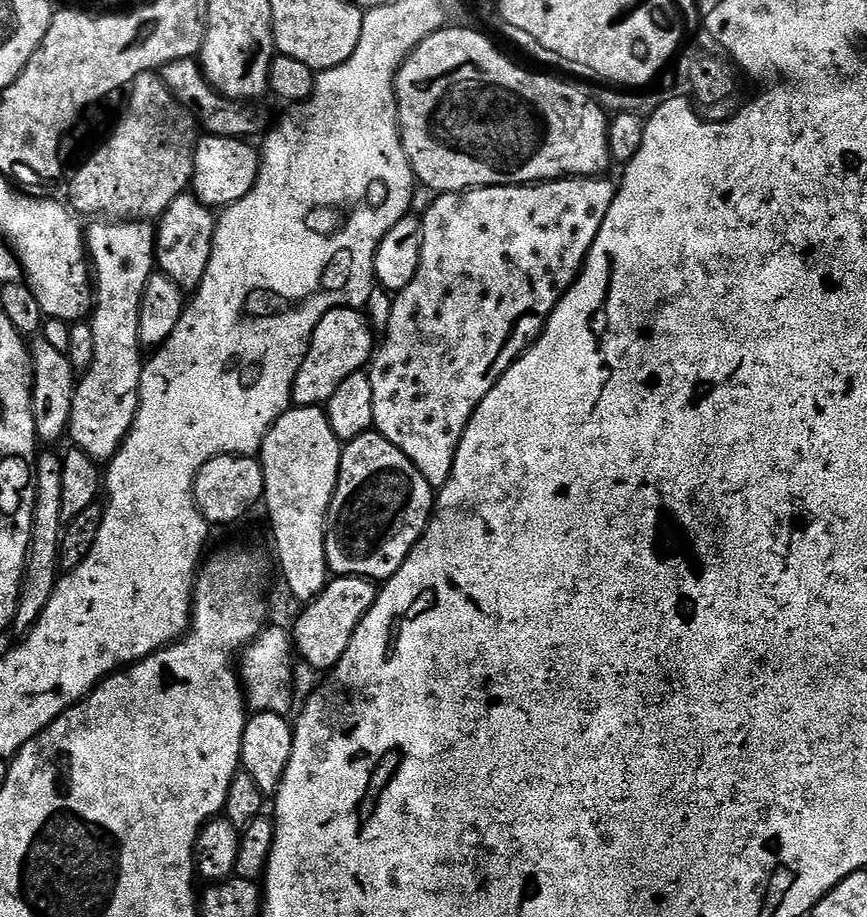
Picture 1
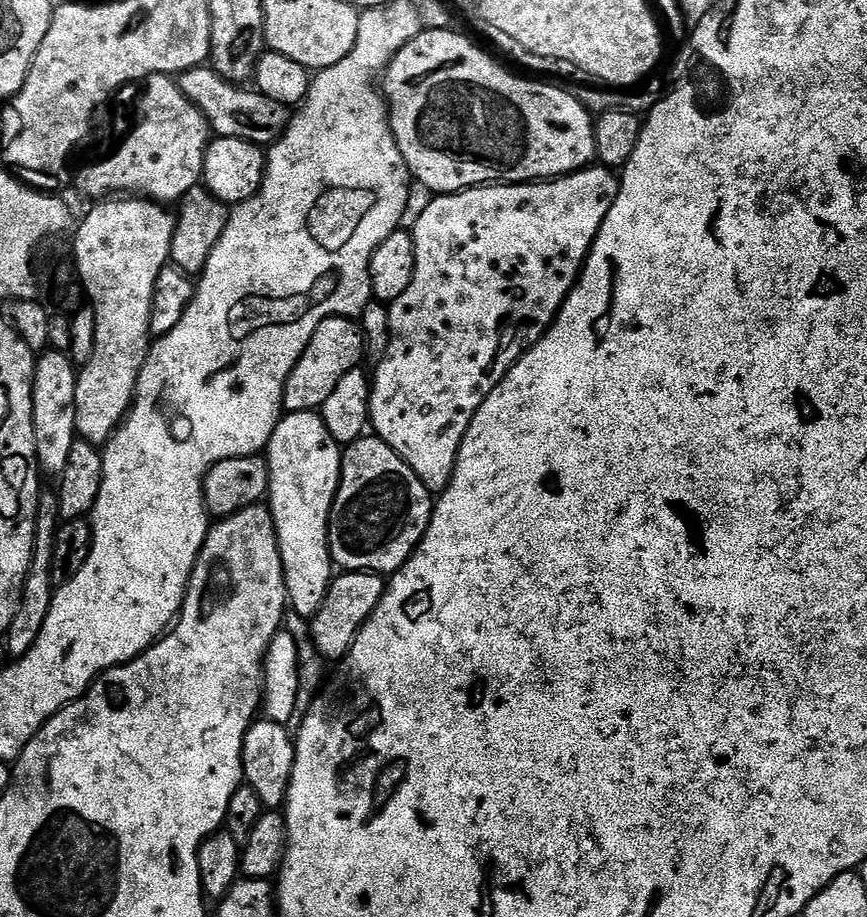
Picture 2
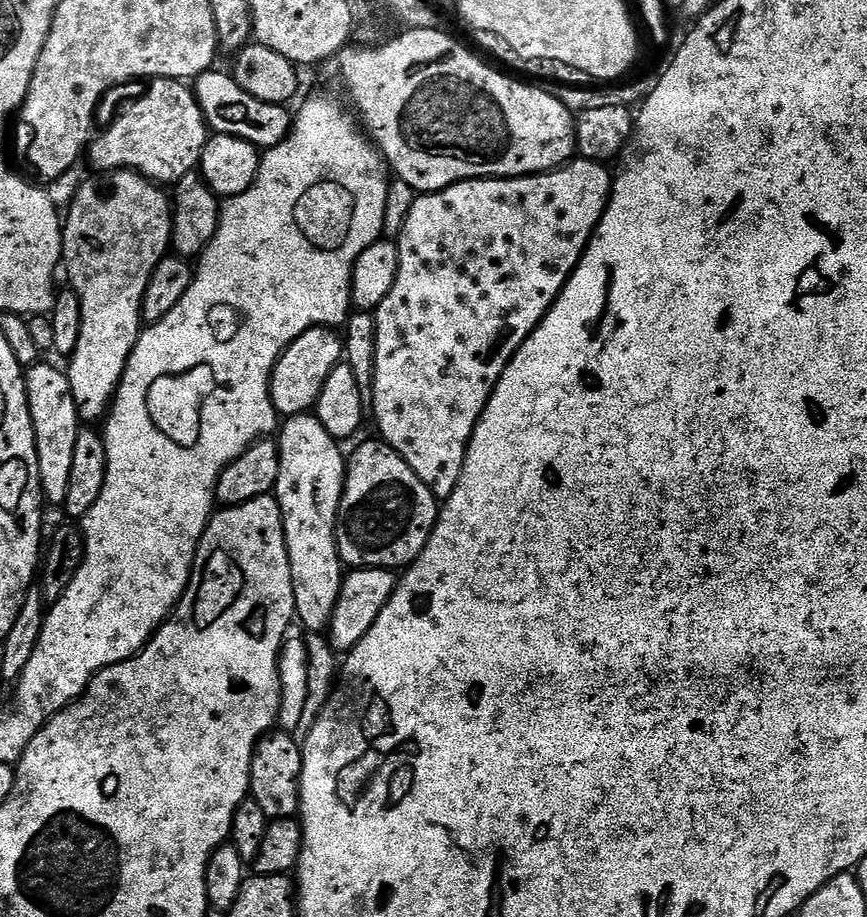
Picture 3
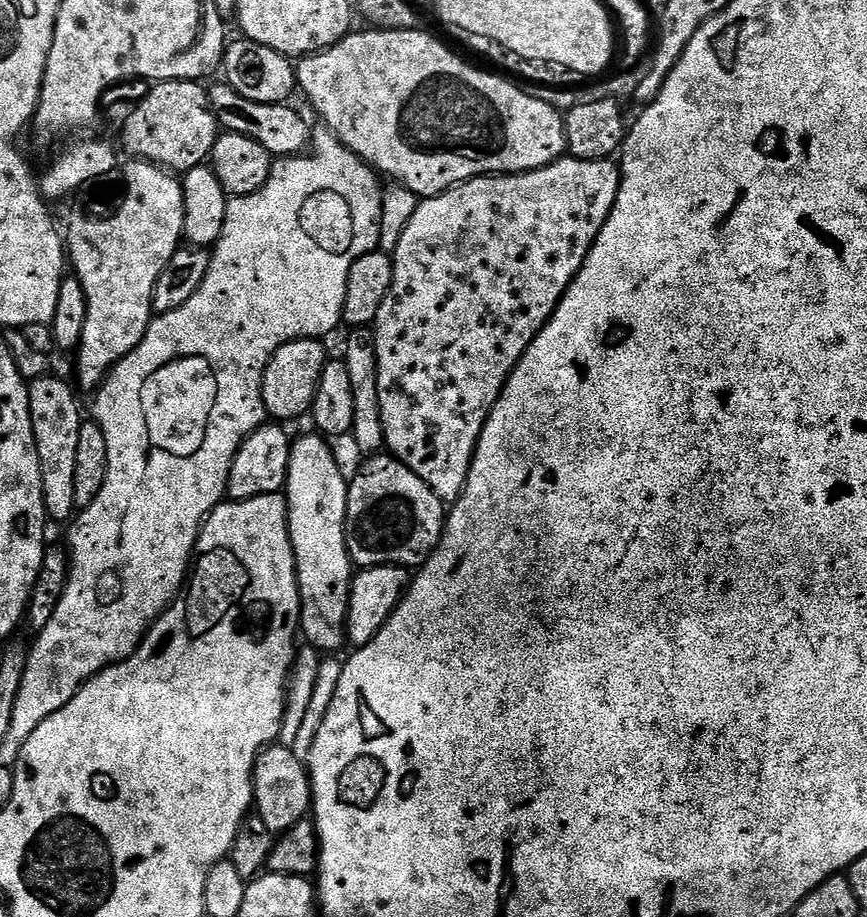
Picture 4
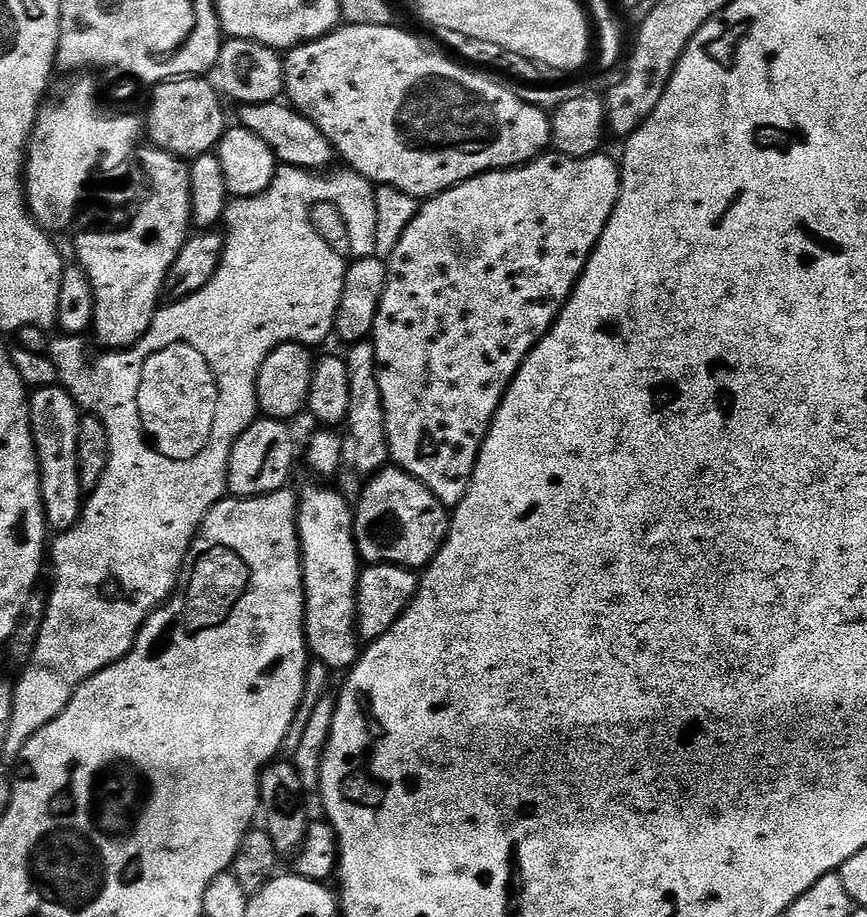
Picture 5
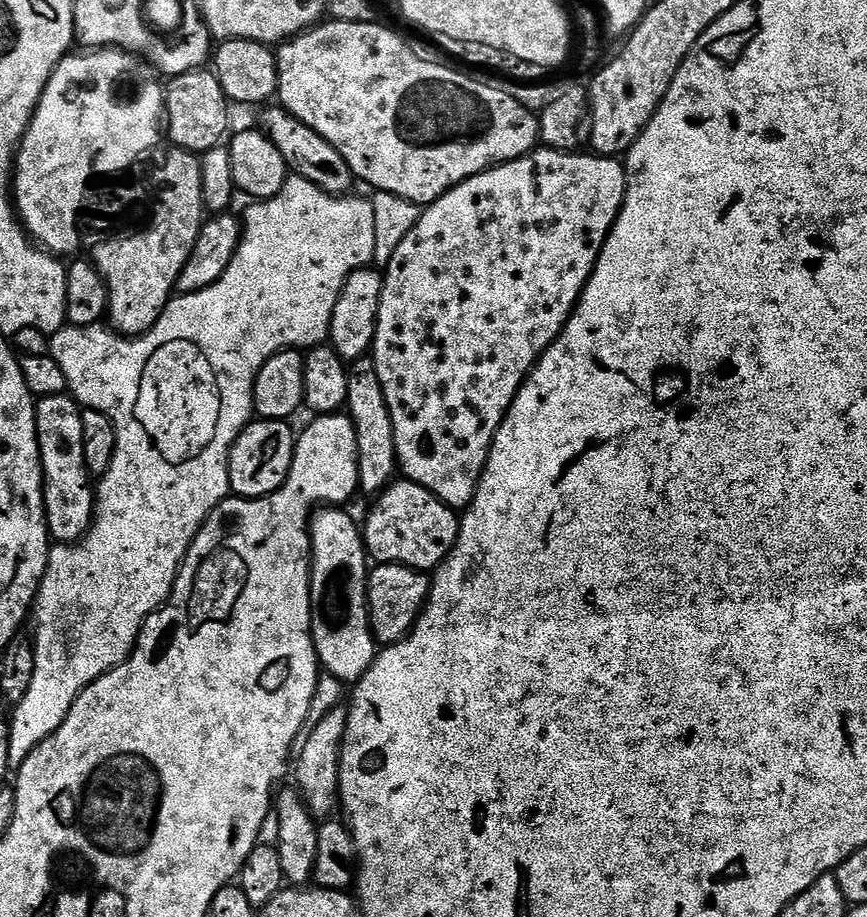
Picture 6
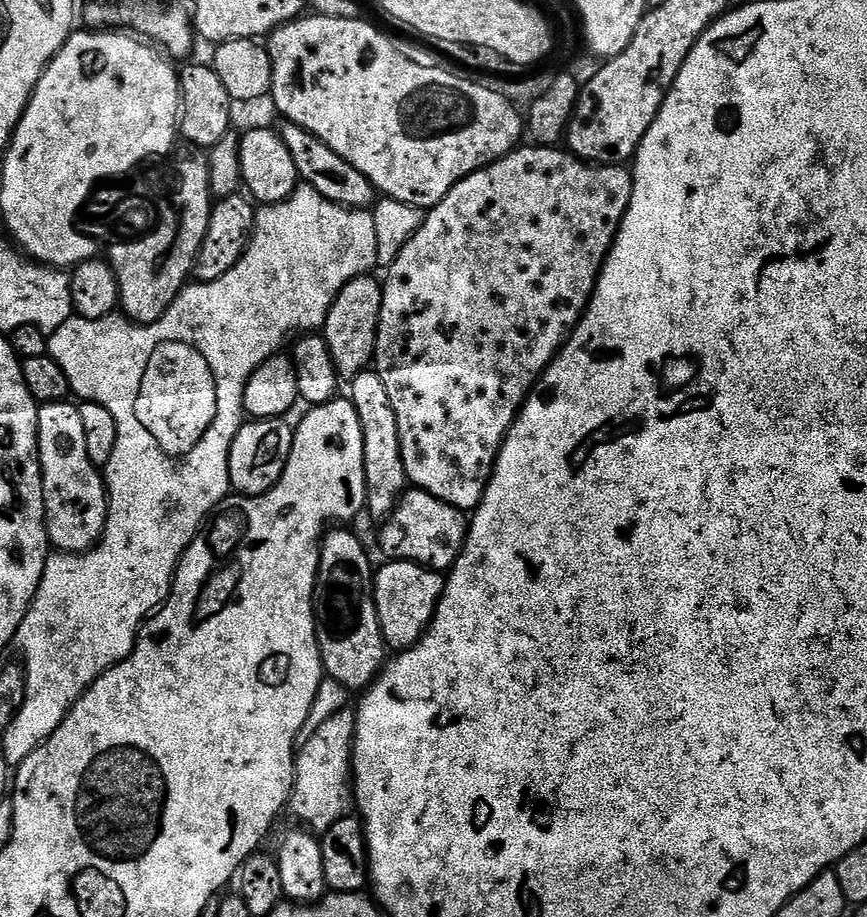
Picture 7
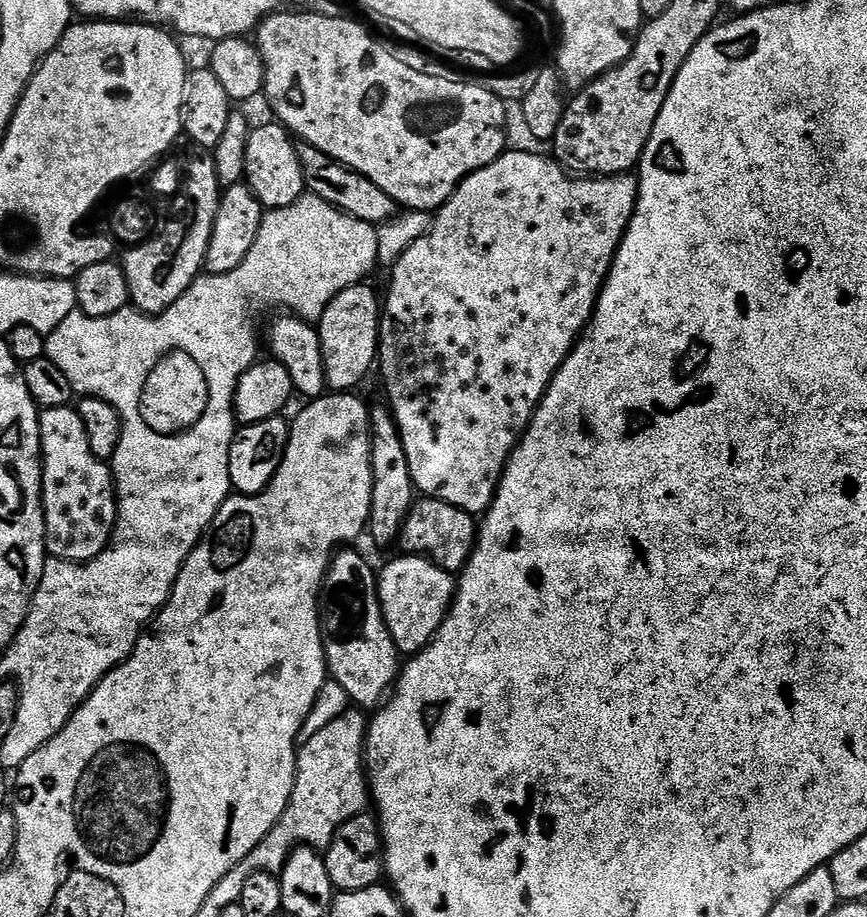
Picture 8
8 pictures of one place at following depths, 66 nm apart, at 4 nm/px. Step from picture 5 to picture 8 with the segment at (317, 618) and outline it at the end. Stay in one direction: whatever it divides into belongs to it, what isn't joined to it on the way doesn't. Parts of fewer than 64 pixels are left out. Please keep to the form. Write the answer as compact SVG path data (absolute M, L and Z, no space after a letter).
M352 550L337 551L324 575L319 598L320 633L331 679L340 683L341 690L352 699L353 705L369 710L375 709L393 691L402 657L384 621L377 573L374 568L372 572L371 566L358 553L348 551Z

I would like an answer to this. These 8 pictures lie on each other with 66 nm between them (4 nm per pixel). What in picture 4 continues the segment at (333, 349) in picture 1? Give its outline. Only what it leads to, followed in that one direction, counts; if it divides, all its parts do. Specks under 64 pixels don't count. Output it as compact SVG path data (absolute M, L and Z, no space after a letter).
M316 338L291 340L270 358L264 371L262 402L273 421L296 420L299 416L307 417L311 413L312 403L318 394L318 382L322 378L322 370L330 359L329 353L324 353L324 348L320 344L323 343Z

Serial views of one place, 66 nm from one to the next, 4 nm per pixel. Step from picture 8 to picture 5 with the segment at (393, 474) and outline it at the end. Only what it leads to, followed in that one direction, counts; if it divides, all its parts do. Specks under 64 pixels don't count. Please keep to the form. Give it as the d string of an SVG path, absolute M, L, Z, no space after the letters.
M371 339L359 340L347 349L348 373L350 374L350 410L346 421L347 439L350 441L350 460L356 463L364 478L371 478L389 467L392 455L386 438L386 410L382 406L382 390L376 373L376 346Z

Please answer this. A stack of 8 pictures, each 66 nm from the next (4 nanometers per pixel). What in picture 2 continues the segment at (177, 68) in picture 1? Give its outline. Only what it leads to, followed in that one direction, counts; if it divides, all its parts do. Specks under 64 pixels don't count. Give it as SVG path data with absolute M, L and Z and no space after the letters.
M211 66L190 68L179 73L178 83L182 94L186 94L186 98L190 98L202 110L202 114L208 119L209 129L216 136L242 138L252 144L271 146L288 128L289 105L274 102L274 98L266 98L251 87L224 80Z

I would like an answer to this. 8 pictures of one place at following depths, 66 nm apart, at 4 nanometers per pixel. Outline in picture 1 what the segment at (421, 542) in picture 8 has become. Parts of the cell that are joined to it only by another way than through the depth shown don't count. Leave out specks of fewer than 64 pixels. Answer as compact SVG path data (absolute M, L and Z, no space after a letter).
M375 430L347 441L340 453L338 486L334 490L328 521L324 527L329 573L336 576L362 576L373 582L389 580L422 538L428 519L432 517L433 507L434 489L430 482L422 478L414 462L410 462L410 458L406 458L406 454L402 454L394 442Z

